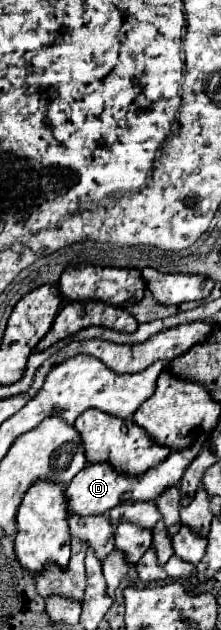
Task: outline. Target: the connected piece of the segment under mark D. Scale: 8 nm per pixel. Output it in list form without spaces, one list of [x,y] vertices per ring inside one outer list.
[[[199,436],[195,440],[195,444],[187,450],[179,450],[179,452],[171,452],[167,460],[163,460],[159,466],[151,468],[149,472],[141,474],[141,476],[123,476],[119,472],[115,472],[109,464],[91,464],[87,468],[83,468],[71,482],[69,486],[65,488],[65,502],[67,502],[67,512],[69,516],[101,516],[101,514],[107,514],[111,508],[115,508],[117,504],[123,504],[123,502],[151,502],[151,500],[157,500],[167,488],[175,486],[185,468],[191,464],[191,460],[199,454],[201,450],[201,444],[205,442],[203,436]]]

